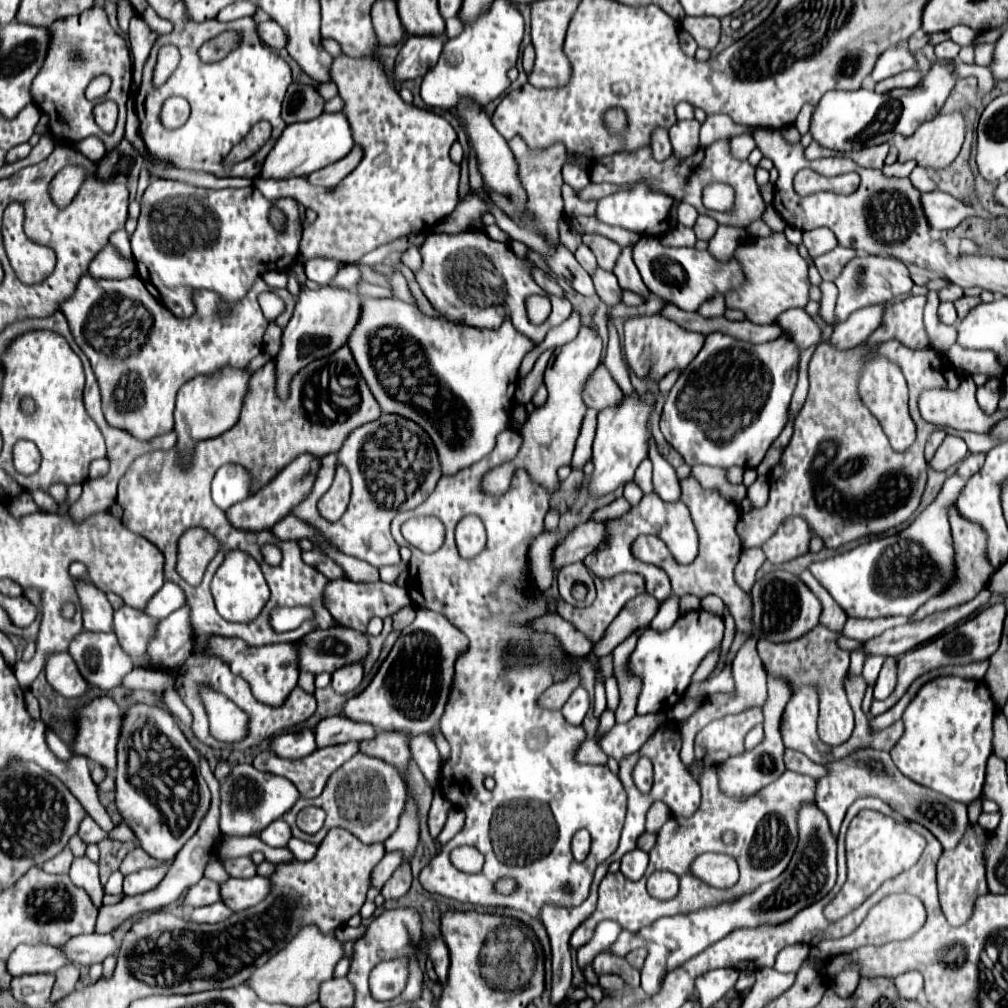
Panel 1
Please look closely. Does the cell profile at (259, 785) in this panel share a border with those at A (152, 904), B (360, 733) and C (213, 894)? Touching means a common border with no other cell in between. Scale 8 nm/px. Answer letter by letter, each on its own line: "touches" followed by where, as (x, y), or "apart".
A: touches (218, 809)
B: apart
C: apart

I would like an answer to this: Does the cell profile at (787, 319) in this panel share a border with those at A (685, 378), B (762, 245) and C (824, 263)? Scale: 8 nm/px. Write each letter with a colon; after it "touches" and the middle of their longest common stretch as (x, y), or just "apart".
A: touches (794, 342)
B: touches (786, 310)
C: apart

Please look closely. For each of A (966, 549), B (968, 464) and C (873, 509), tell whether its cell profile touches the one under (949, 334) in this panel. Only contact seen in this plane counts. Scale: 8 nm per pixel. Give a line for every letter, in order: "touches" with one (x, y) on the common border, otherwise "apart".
A: apart
B: apart
C: touches (938, 351)

